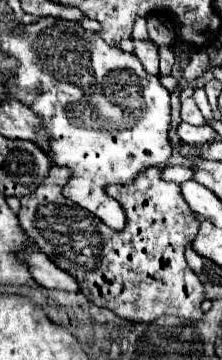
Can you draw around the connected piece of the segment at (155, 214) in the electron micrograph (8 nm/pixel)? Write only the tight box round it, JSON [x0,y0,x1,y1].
[18,165,204,323]

